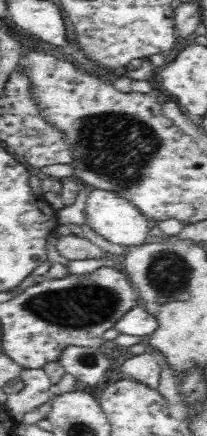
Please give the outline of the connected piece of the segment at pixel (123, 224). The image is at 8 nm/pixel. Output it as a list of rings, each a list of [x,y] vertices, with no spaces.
[[[95,188],[89,193],[86,206],[86,223],[104,239],[121,246],[137,246],[146,241],[153,223],[140,208],[115,191]]]

